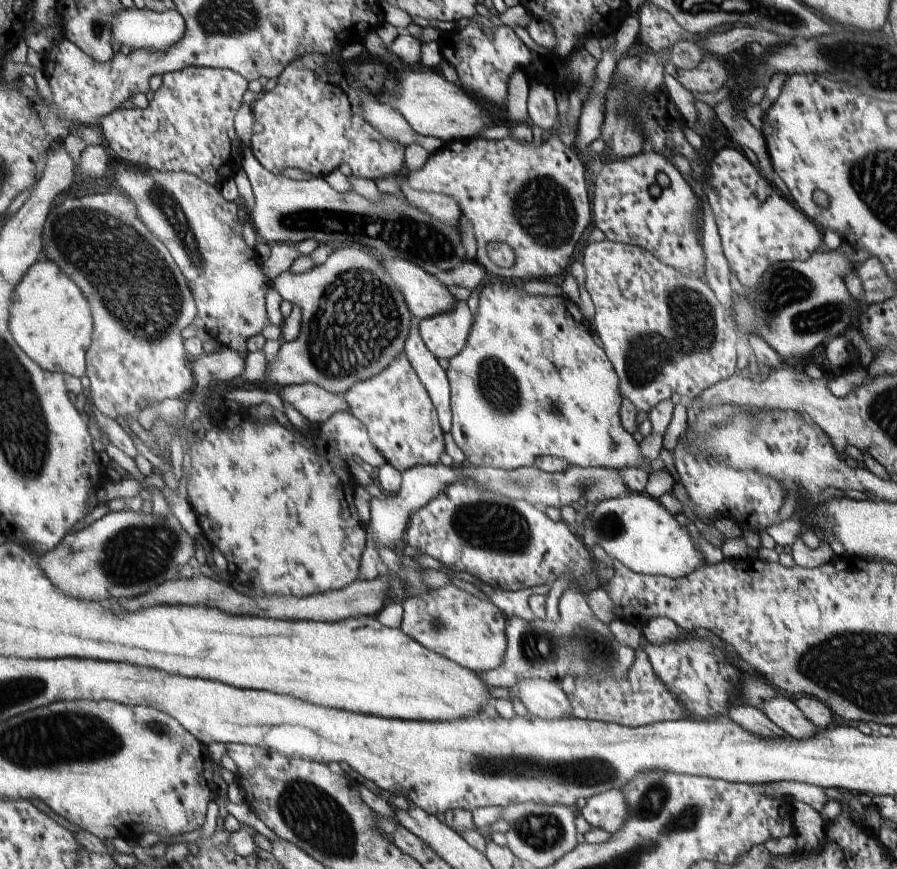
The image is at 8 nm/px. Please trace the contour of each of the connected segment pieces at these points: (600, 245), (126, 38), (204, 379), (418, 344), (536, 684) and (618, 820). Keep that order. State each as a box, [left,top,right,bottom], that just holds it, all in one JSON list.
[[583,239,739,413],[113,9,185,51],[192,347,246,389],[405,322,451,432],[515,678,574,720],[579,789,629,832]]

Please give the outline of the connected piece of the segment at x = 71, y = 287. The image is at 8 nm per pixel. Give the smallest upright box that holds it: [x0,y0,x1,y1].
[9,257,93,379]

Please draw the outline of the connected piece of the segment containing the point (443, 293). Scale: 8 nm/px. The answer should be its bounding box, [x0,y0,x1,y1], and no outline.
[381,258,456,320]

